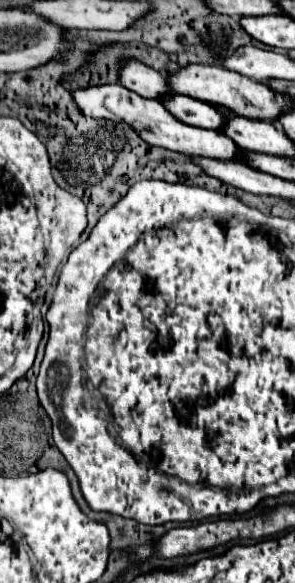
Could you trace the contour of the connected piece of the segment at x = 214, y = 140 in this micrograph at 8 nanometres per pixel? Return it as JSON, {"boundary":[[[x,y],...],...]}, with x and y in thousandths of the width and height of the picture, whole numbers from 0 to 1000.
{"boundary":[[[336,146],[336,149],[302,149],[302,153],[268,153],[268,156],[247,156],[247,166],[268,187],[281,190],[281,197],[437,211],[512,249],[559,252],[573,259],[607,259],[654,269],[702,269],[702,273],[749,273],[749,276],[817,276],[831,266],[831,259],[810,249],[797,249],[769,232],[742,225],[702,225],[702,221],[614,211],[559,187],[553,177],[458,163],[417,146]]]}

